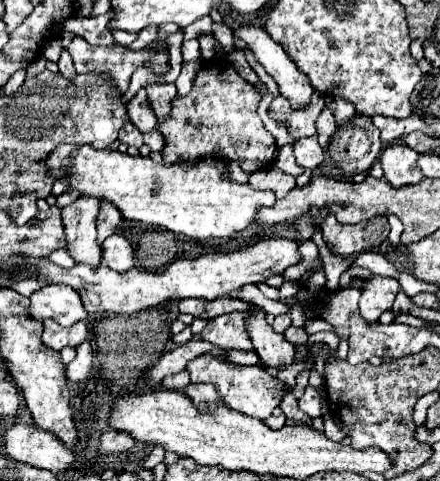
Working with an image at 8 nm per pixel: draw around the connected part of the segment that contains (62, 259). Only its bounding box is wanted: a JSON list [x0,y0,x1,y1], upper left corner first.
[47,250,75,268]

